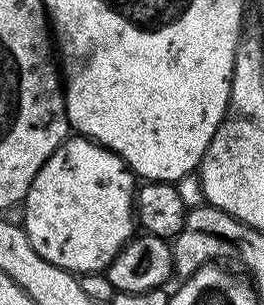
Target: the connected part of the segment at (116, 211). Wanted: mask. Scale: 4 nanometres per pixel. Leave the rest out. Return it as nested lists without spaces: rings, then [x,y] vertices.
[[[82,135],[68,136],[63,145],[57,147],[53,155],[49,155],[45,167],[37,171],[37,179],[33,179],[27,199],[21,205],[21,224],[27,232],[33,251],[49,259],[49,263],[76,275],[104,272],[107,265],[113,263],[115,256],[127,246],[128,241],[136,236],[136,188],[135,174],[116,153],[104,149],[102,145],[97,145]]]

